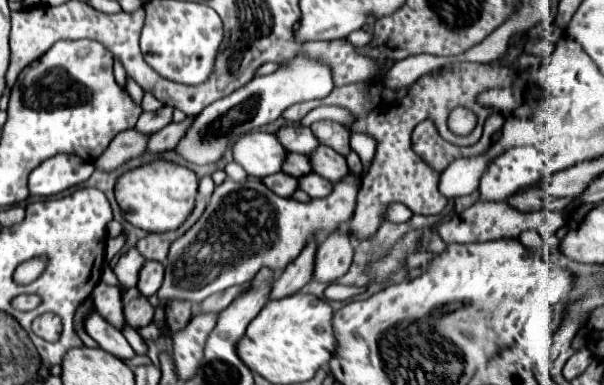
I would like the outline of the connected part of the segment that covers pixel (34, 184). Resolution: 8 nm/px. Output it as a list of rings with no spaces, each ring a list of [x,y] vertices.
[[[56,155],[52,159],[46,159],[30,173],[28,191],[30,195],[50,197],[86,181],[92,175],[92,171],[92,163],[78,161],[78,157],[72,155]]]

